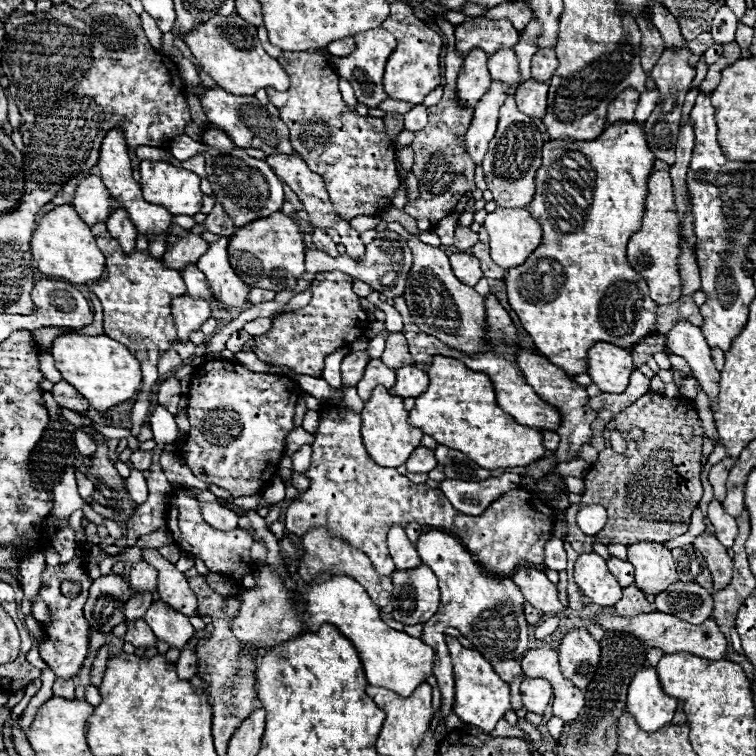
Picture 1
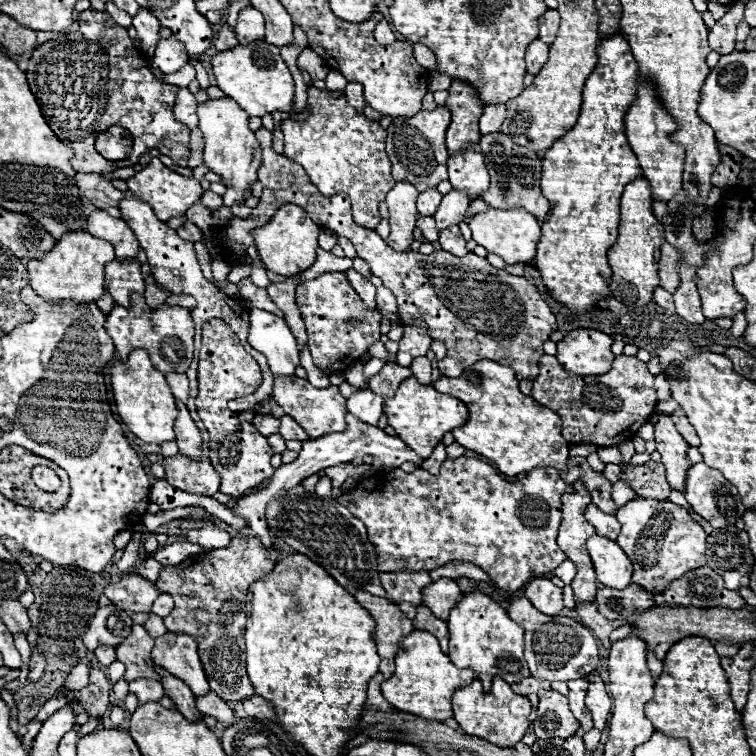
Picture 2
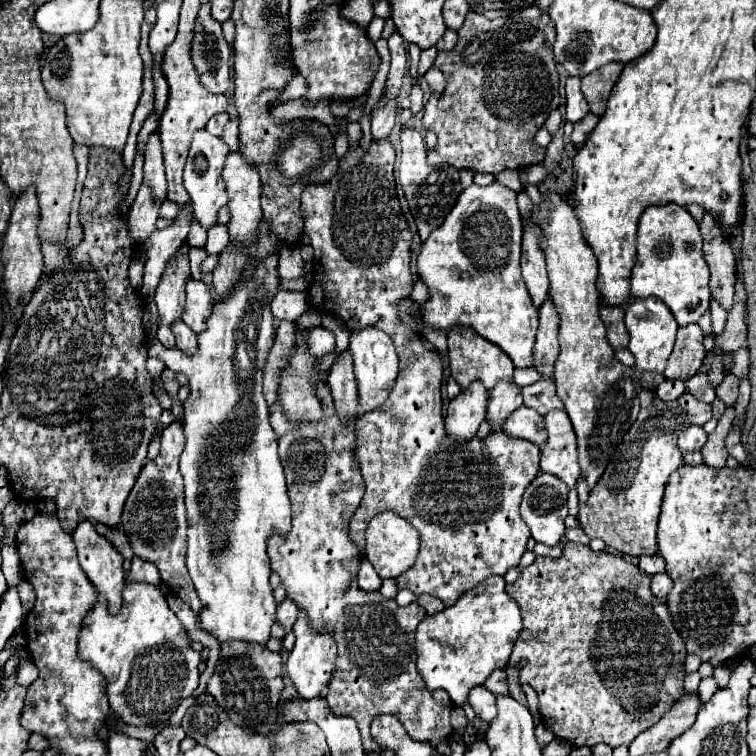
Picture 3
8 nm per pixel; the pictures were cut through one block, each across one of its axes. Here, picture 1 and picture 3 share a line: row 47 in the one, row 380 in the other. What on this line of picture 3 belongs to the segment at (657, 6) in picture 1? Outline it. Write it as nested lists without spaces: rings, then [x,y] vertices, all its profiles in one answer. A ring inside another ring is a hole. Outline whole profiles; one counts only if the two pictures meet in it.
[[[664,380],[656,388],[656,394],[658,394],[660,400],[676,400],[684,390],[686,390],[684,382],[668,382],[668,380]]]

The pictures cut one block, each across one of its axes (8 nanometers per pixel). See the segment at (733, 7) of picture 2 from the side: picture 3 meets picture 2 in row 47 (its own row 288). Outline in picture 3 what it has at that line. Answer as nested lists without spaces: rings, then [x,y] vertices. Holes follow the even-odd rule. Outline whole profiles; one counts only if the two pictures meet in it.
[[[706,214],[700,222],[700,232],[704,238],[704,260],[710,266],[710,290],[724,310],[732,310],[734,304],[734,284],[736,284],[736,256],[716,220]]]

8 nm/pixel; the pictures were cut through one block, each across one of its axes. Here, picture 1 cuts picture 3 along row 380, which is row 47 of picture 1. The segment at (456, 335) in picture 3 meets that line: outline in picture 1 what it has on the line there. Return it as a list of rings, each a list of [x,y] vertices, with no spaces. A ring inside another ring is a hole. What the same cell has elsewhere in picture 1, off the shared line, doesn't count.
[[[466,18],[466,22],[456,26],[458,52],[468,54],[472,48],[480,46],[486,54],[494,54],[500,46],[514,46],[520,32],[510,20],[490,20],[490,18]]]

